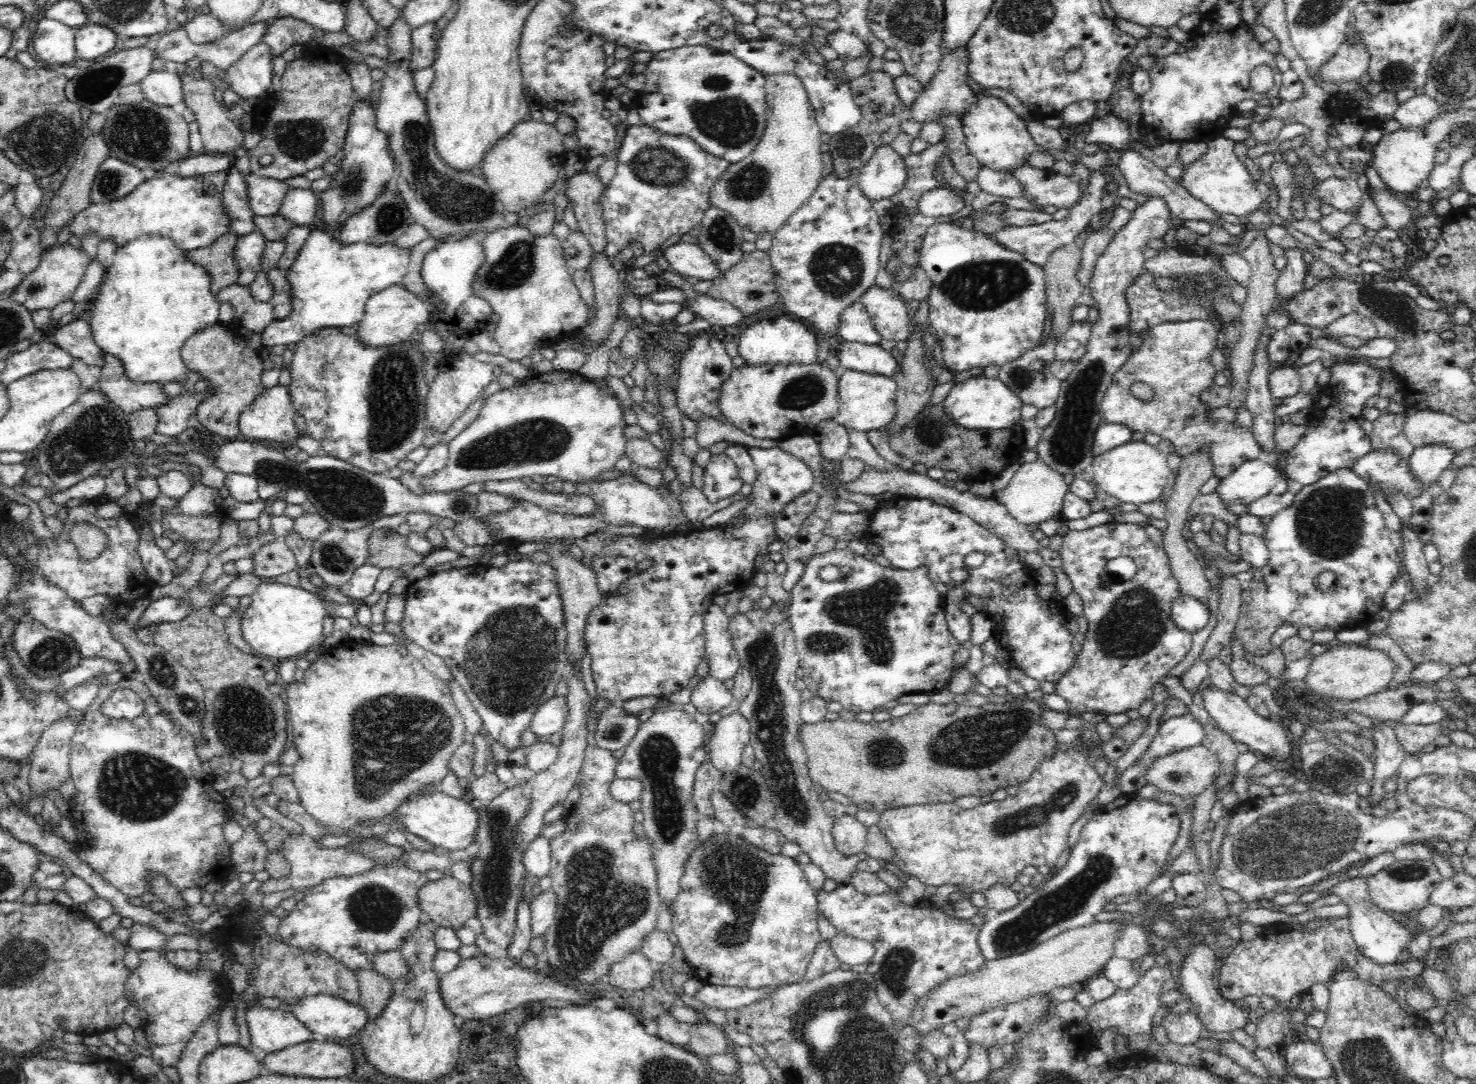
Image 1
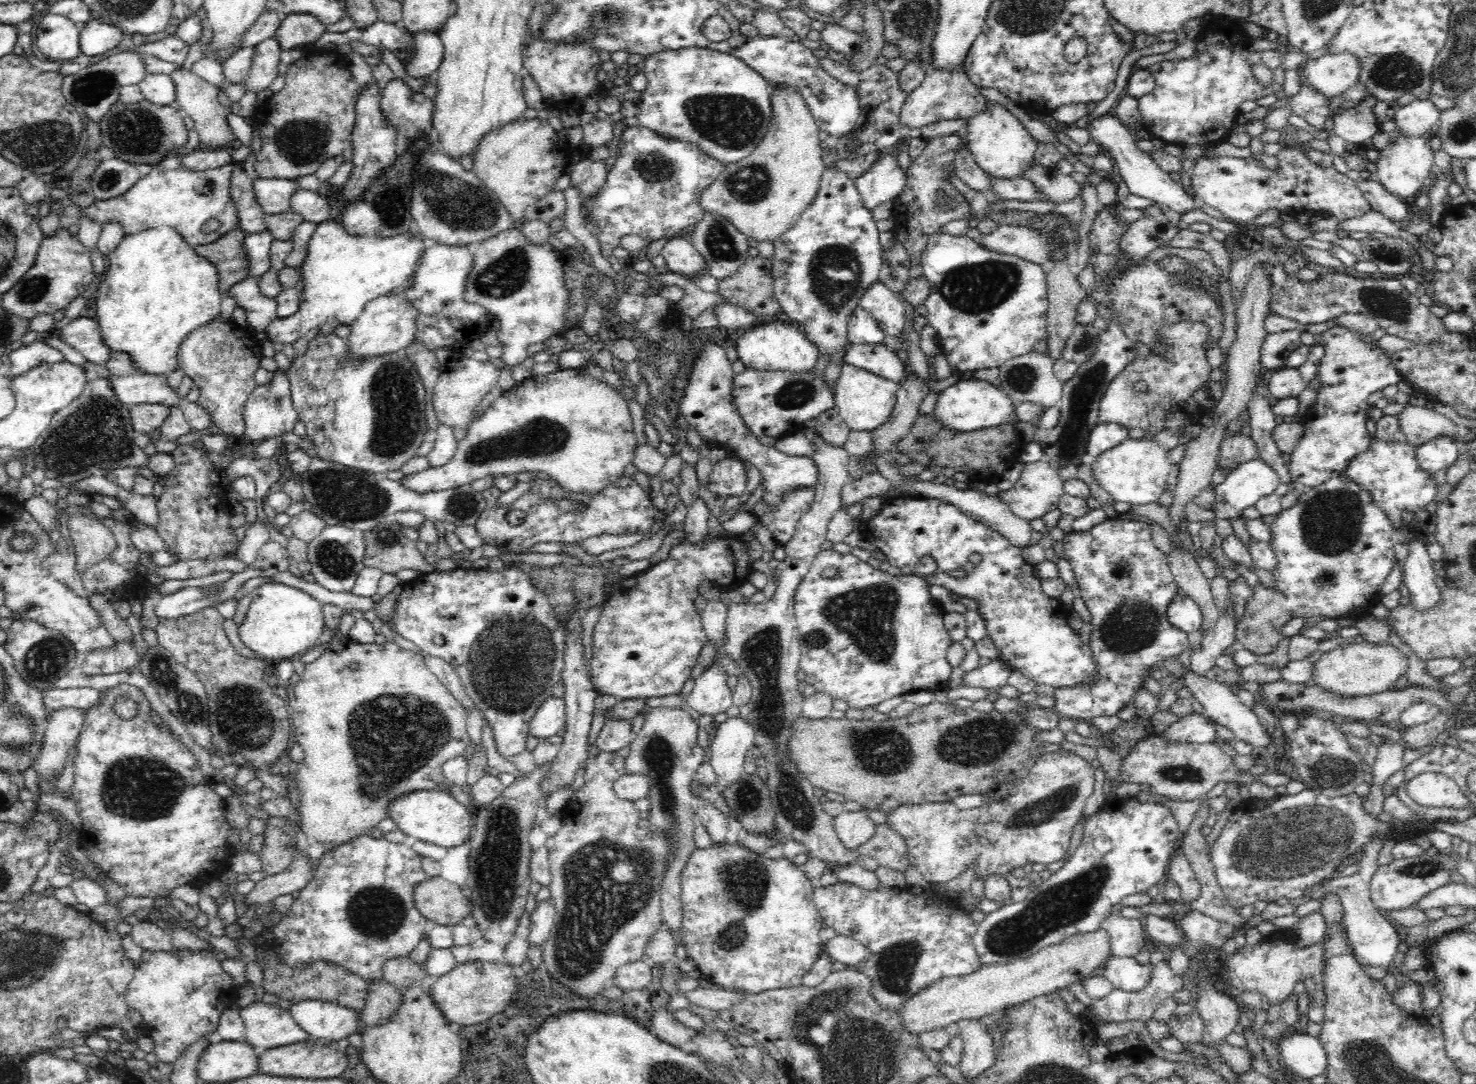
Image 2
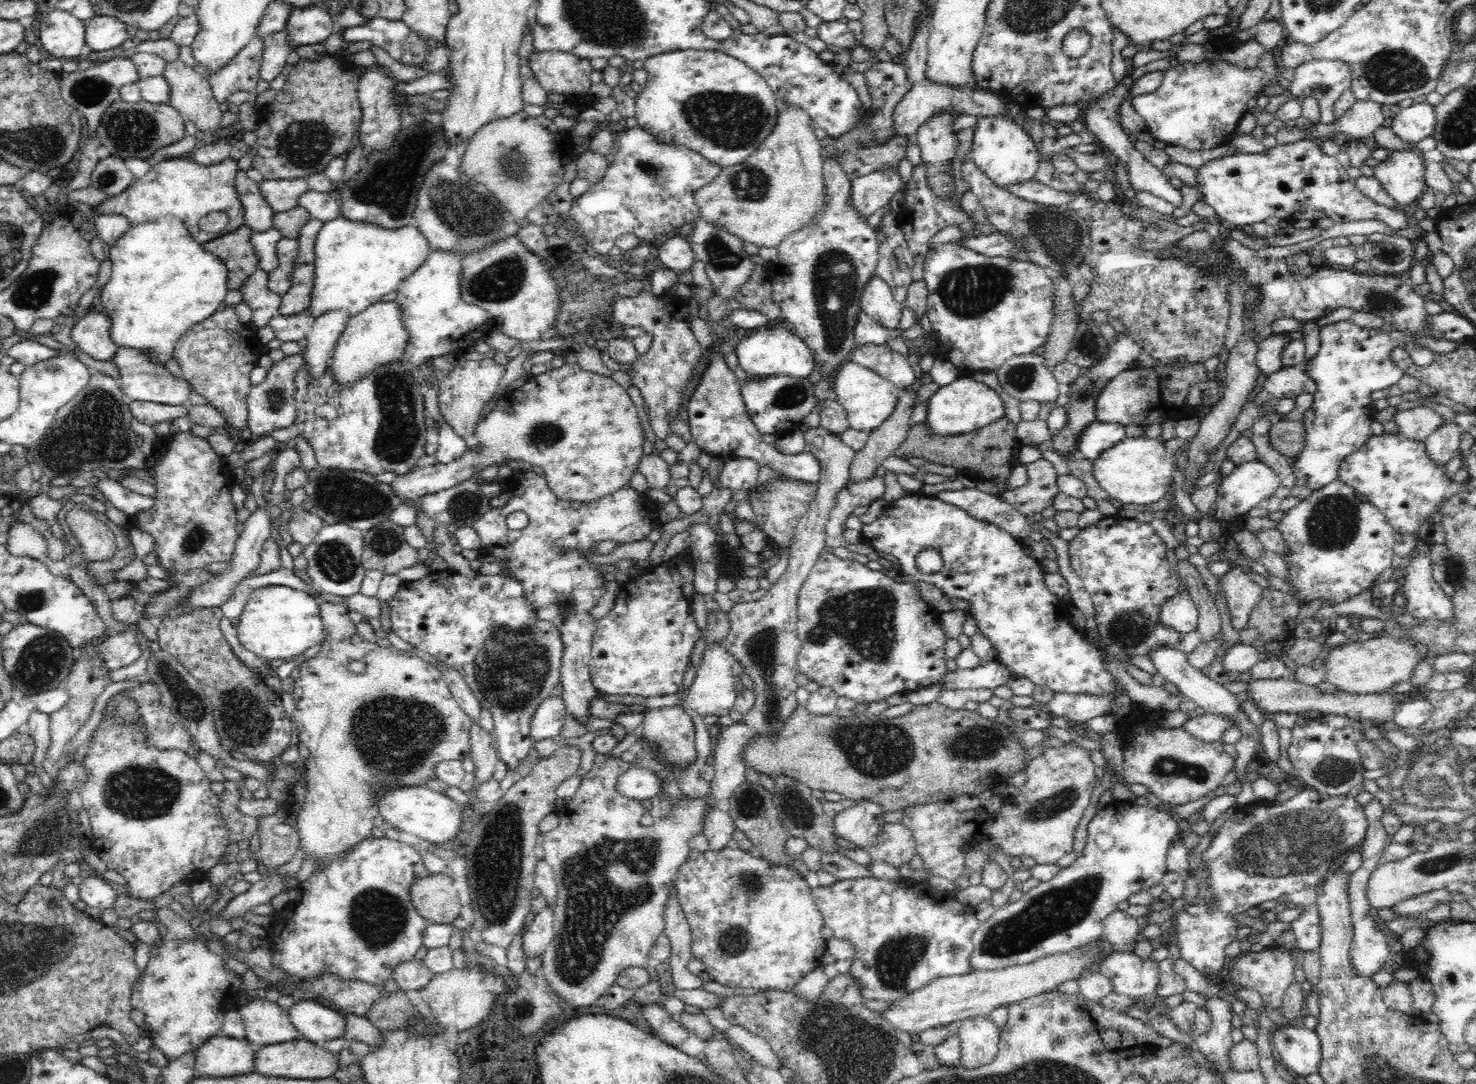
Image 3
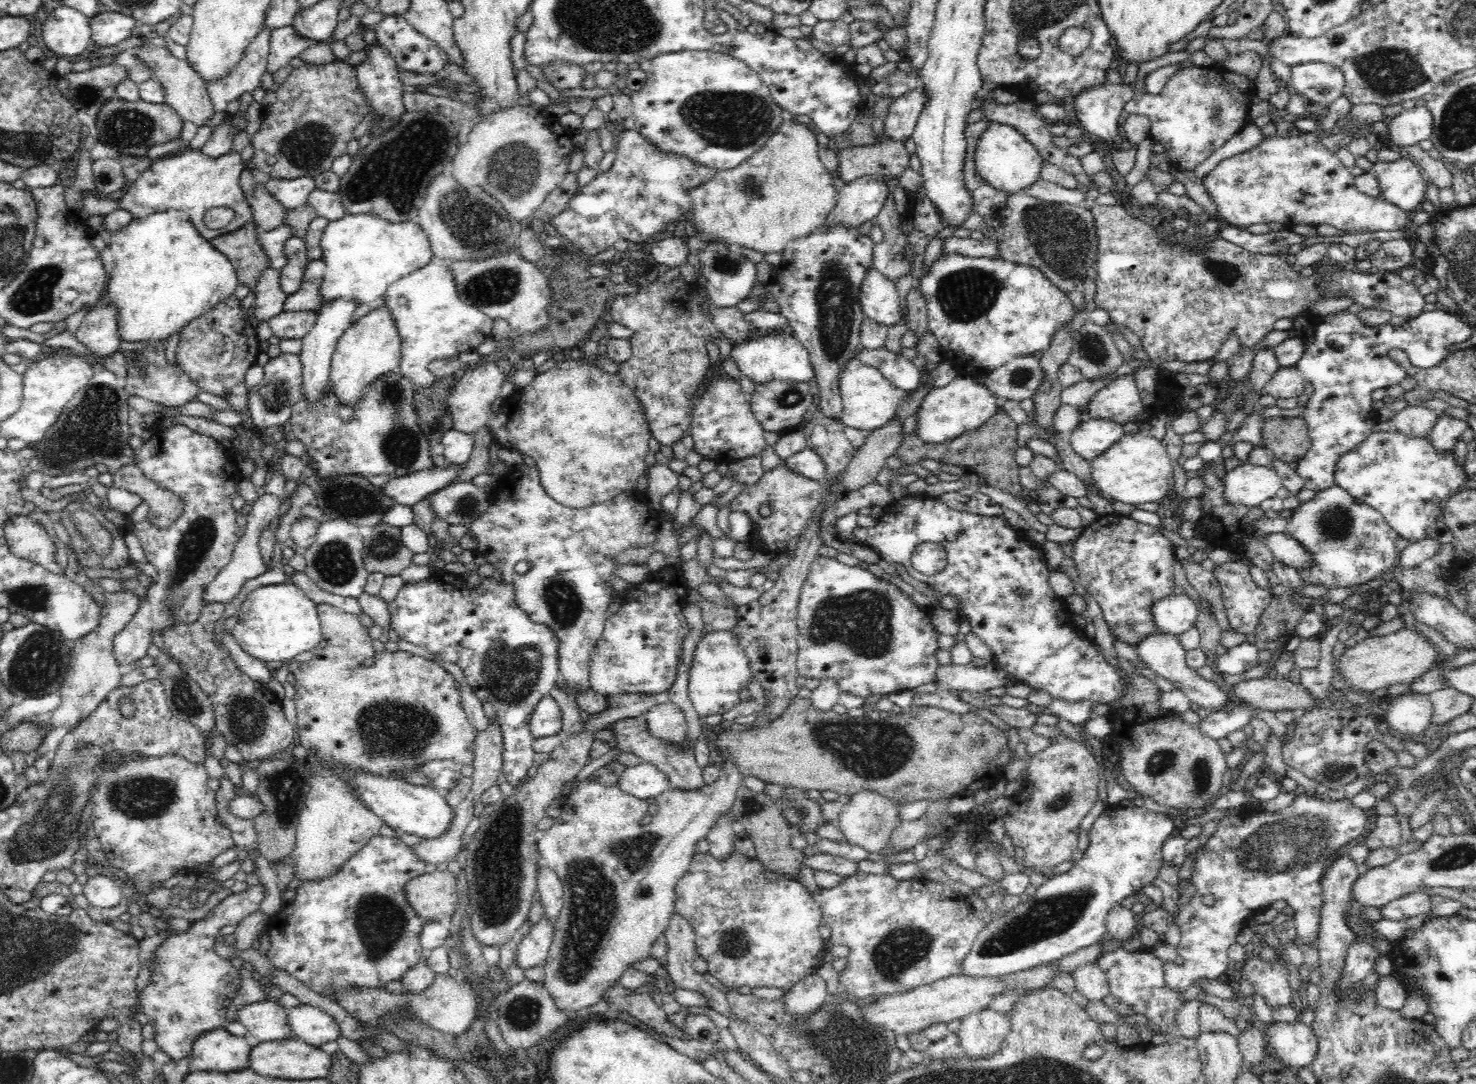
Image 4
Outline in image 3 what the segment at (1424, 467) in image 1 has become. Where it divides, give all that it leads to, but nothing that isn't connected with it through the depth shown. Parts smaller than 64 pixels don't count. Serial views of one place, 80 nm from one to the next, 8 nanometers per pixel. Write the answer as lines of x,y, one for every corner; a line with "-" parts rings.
1453,421
1442,423
1428,438
1426,444
1427,454
1435,464
1446,465
1454,456
1458,456
1460,447
1460,426

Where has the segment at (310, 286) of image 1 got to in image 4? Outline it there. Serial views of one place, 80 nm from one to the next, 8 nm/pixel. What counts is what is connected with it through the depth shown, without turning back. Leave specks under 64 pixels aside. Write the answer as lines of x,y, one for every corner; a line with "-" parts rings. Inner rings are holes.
346,213
338,220
329,221
320,243
325,264
324,280
320,284
322,306
339,298
354,299
358,306
370,304
385,295
387,286
434,258
428,235
420,223
392,223
372,213
-
319,310
282,311
271,318
269,326
280,339
302,338
314,326

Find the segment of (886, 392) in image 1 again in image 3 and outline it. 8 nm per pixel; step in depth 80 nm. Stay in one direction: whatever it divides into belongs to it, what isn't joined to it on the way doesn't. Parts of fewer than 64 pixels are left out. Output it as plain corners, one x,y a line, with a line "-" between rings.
847,360
839,366
834,382
834,394
846,411
849,427
869,433
890,416
898,402
900,390
899,386
876,374
872,369
852,360

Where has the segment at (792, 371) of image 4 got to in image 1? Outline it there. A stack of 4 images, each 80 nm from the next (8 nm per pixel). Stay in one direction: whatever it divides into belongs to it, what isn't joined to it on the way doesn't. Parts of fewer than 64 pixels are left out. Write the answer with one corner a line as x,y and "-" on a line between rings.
786,314
773,319
762,319
743,327
738,340
738,352
746,365
764,366
781,364
814,364
818,352
818,340
807,323

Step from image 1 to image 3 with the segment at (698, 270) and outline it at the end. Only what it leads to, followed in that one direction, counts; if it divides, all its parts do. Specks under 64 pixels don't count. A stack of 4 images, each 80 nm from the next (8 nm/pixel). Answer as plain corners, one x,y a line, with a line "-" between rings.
669,235
657,249
660,262
676,273
690,270
696,259
690,241
677,235

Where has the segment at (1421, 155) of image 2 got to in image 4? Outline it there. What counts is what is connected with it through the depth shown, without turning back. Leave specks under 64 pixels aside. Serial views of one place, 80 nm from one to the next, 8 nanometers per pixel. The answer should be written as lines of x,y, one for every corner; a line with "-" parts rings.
1402,156
1393,162
1377,161
1372,171
1378,179
1381,197
1390,204
1410,212
1423,203
1427,179
1413,160

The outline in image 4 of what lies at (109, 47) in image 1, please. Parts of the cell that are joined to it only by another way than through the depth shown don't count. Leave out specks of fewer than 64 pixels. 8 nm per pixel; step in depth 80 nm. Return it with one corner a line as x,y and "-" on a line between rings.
102,12
90,19
92,44
116,47
122,40
129,38
134,29
135,19
120,12

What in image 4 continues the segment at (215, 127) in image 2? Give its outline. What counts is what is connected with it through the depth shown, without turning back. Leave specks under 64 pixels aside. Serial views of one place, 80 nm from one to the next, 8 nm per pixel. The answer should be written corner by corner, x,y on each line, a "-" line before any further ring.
160,41
142,44
136,57
150,67
153,72
151,78
158,80
164,89
165,104
168,104
182,118
182,121
190,121
200,127
214,116
214,105
208,96
207,83
186,59
174,56

